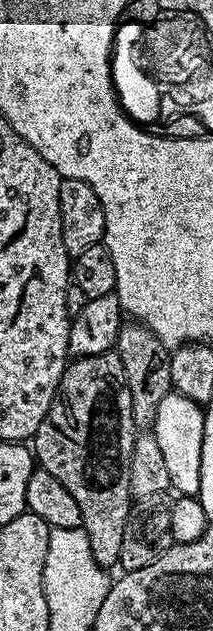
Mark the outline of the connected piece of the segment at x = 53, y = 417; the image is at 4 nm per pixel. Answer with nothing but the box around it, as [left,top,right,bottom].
[32,350,136,570]

